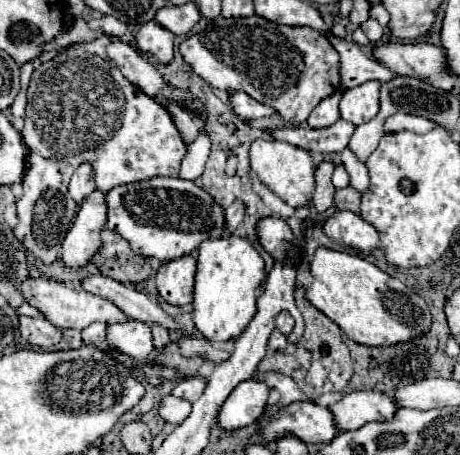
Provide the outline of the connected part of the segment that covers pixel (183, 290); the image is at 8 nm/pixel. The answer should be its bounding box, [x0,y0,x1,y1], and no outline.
[155,258,195,306]

